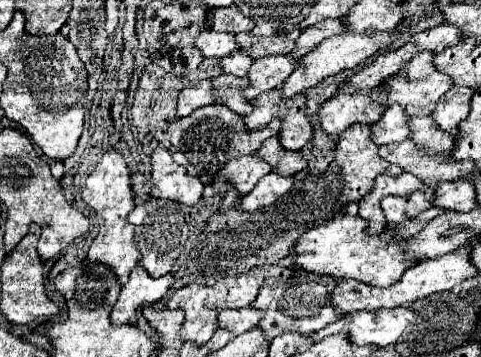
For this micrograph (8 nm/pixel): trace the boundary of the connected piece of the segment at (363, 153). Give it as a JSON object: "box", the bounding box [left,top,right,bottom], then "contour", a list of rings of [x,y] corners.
{"box":[336,124,402,206],"contour":[[[370,124],[350,126],[350,130],[340,134],[336,144],[336,164],[340,166],[340,172],[342,172],[342,194],[338,198],[340,206],[360,202],[372,190],[372,182],[378,174],[398,176],[402,172],[398,170],[398,166],[390,166],[390,162],[382,162],[382,158],[378,158],[378,146],[370,142]]]}

